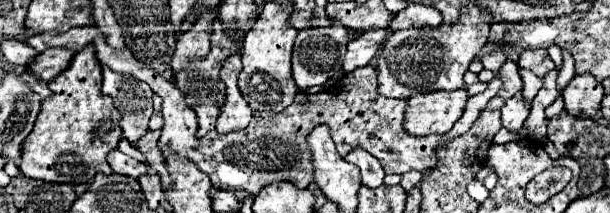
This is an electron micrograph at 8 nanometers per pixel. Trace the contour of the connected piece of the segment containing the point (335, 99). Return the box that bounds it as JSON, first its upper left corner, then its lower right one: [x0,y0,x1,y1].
[25,25,507,195]

